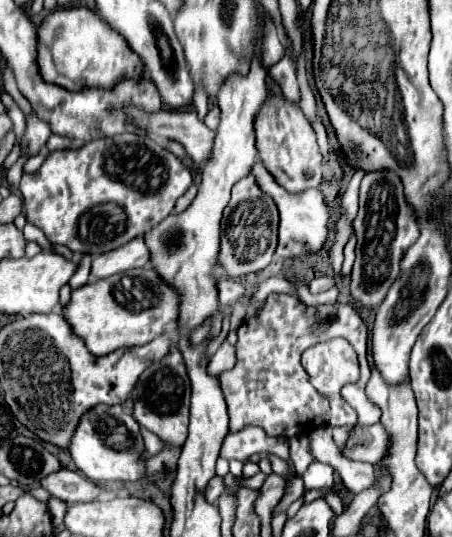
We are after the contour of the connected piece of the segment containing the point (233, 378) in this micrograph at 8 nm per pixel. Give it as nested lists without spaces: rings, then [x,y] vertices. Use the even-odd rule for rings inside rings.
[[[270,294],[266,308],[258,320],[244,320],[238,328],[236,342],[236,366],[220,374],[220,386],[232,416],[230,432],[236,432],[248,424],[264,428],[268,436],[308,436],[320,426],[328,424],[330,400],[320,394],[308,380],[306,370],[300,364],[300,356],[306,348],[342,336],[358,354],[360,380],[342,388],[342,398],[358,412],[358,424],[376,424],[380,420],[380,408],[370,404],[364,388],[370,378],[370,366],[366,360],[368,328],[354,310],[352,304],[330,304],[330,314],[320,308],[308,308],[294,296]]]

